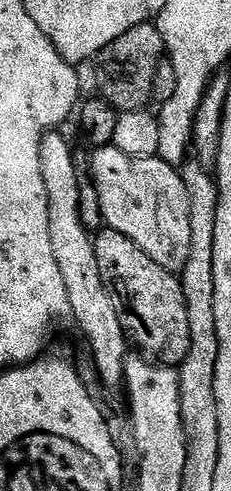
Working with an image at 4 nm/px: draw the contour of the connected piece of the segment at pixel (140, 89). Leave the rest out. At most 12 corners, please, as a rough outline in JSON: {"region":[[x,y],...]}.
{"region":[[133,26],[99,51],[98,95],[120,113],[152,103],[165,58],[158,27]]}

